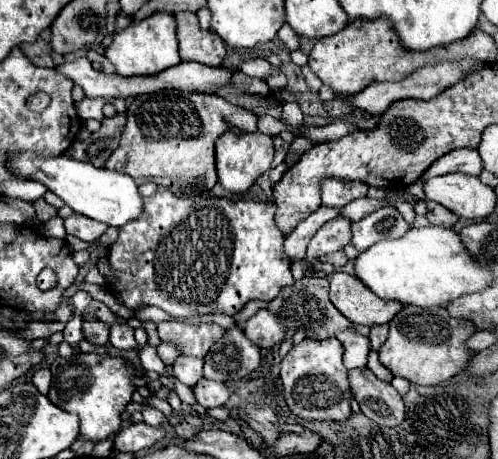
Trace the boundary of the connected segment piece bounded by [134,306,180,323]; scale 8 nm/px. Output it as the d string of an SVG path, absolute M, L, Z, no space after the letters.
M146 306L140 308L135 312L134 317L140 320L142 323L144 322L159 323L164 320L180 320L177 318L172 318L163 310L155 306Z

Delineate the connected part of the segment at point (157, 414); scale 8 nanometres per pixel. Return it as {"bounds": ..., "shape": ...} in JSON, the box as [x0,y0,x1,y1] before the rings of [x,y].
{"bounds":[141,404,166,426],"shape":[[[149,404],[144,405],[141,413],[143,415],[143,422],[146,422],[146,424],[150,424],[151,426],[157,426],[166,422],[165,415]]]}

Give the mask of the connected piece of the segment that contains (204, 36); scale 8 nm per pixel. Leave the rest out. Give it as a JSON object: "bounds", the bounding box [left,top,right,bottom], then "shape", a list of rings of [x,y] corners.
{"bounds":[174,12,226,66],"shape":[[[180,12],[174,16],[178,30],[178,48],[184,62],[200,62],[206,66],[220,66],[226,56],[226,46],[218,34],[200,30],[194,12]]]}

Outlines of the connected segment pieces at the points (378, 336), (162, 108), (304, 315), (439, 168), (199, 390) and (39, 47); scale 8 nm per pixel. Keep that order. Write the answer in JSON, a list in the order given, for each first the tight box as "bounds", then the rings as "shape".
[{"bounds":[370,324,388,350],"shape":[[[386,324],[374,326],[374,328],[370,330],[370,346],[372,346],[374,350],[378,350],[378,348],[384,344],[386,336],[388,336],[388,326],[386,326]]]},{"bounds":[106,90,258,198],"shape":[[[180,90],[140,94],[128,104],[126,116],[128,116],[128,122],[122,132],[122,142],[116,148],[116,152],[108,158],[106,168],[132,176],[138,186],[144,182],[156,182],[180,198],[198,196],[202,192],[208,192],[216,184],[216,140],[228,130],[228,124],[240,128],[242,132],[258,130],[254,122],[256,120],[254,114],[246,112],[244,108],[238,108],[228,100],[222,100],[220,96],[188,94]]]},{"bounds":[266,274,354,340],"shape":[[[306,274],[304,278],[296,280],[292,286],[284,286],[280,294],[266,304],[266,308],[276,314],[286,328],[286,332],[294,332],[298,328],[304,328],[306,338],[310,340],[328,340],[336,338],[338,332],[354,332],[354,326],[350,320],[346,320],[330,302],[328,298],[328,280],[316,278],[312,274]]]},{"bounds":[422,148,482,178],"shape":[[[460,148],[460,150],[452,150],[448,154],[444,154],[442,158],[438,158],[430,170],[426,170],[422,174],[422,178],[432,178],[432,176],[444,176],[450,172],[464,172],[464,174],[472,174],[478,176],[482,172],[482,160],[478,156],[478,150],[474,148]]]},{"bounds":[194,378,230,408],"shape":[[[202,378],[194,386],[194,396],[196,396],[196,402],[202,404],[204,408],[214,408],[214,406],[224,406],[226,400],[230,398],[230,392],[222,382]]]},{"bounds":[20,30,52,68],"shape":[[[44,30],[36,42],[32,44],[24,44],[20,46],[20,50],[24,52],[24,56],[34,64],[34,66],[46,66],[52,68],[52,58],[50,58],[50,30]]]}]

